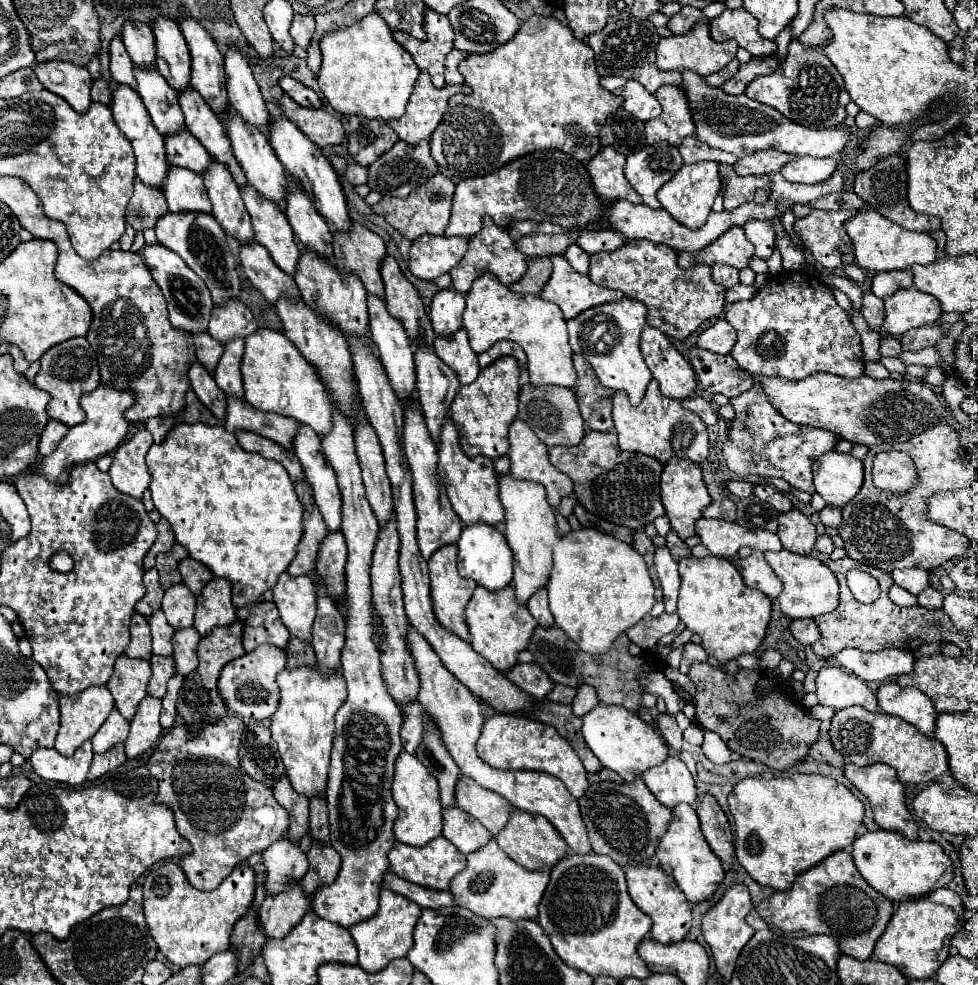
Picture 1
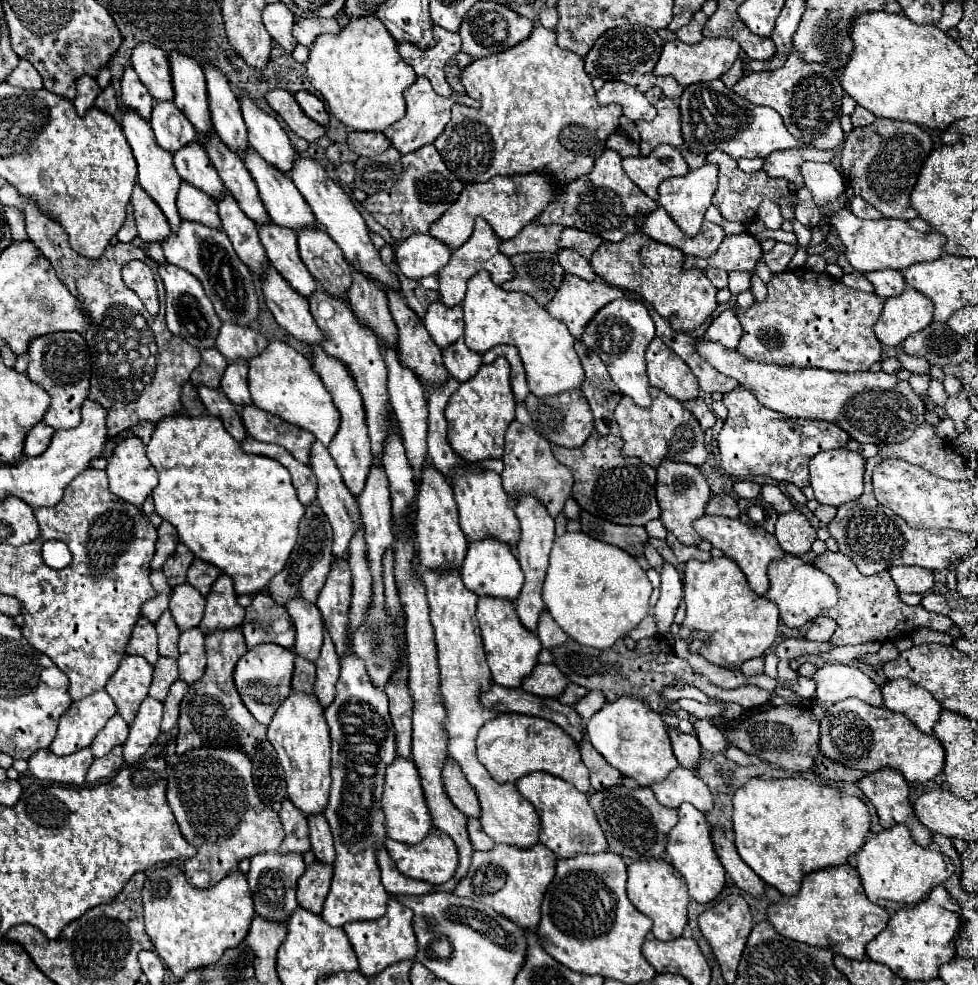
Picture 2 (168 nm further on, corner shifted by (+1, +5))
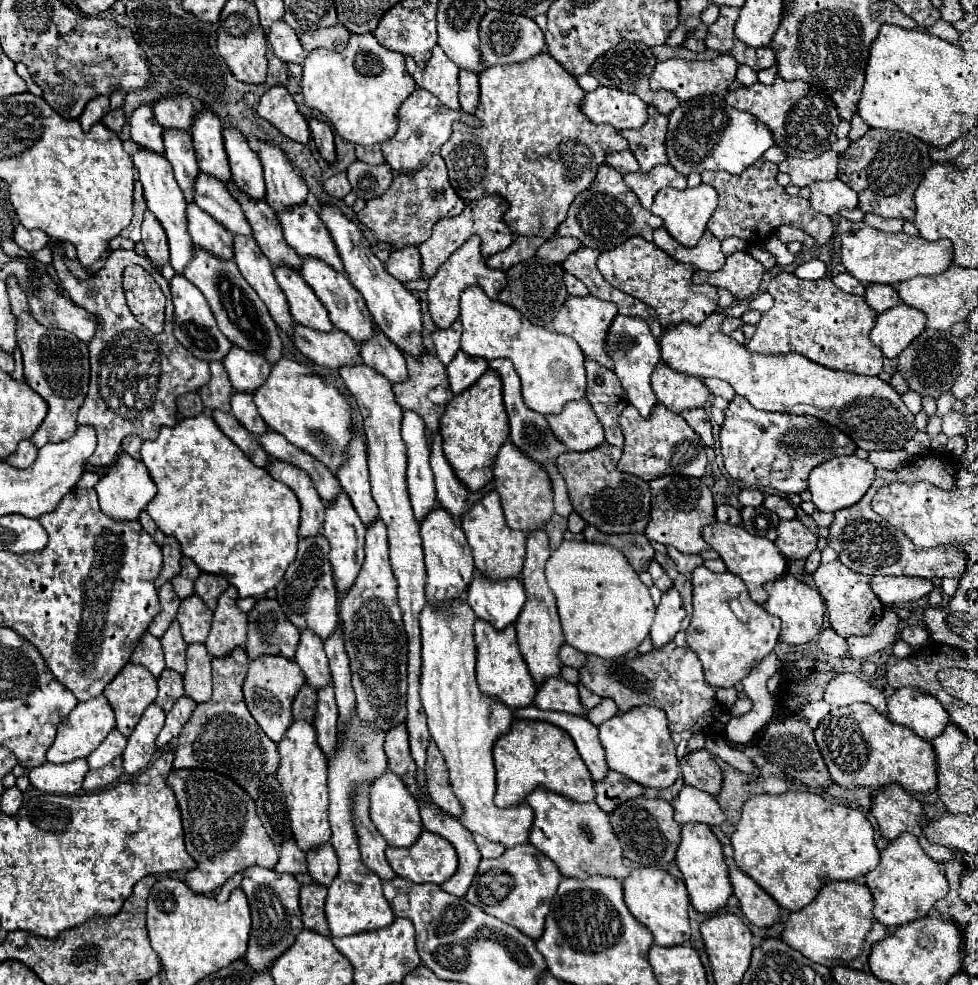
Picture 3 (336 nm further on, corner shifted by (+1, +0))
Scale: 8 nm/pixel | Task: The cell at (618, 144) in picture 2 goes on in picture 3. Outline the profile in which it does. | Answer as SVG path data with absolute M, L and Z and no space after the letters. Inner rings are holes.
M625 150L625 152L617 152L617 154L609 154L607 156L607 164L611 168L619 168L619 174L629 174L629 172L637 172L639 164L635 160L635 156Z

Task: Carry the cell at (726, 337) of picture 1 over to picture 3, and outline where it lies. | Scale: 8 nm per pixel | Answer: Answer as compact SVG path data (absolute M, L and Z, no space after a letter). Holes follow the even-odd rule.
M725 318L725 322L723 322L723 334L731 336L739 344L743 344L743 340L745 340L741 328L743 328L743 320L741 318Z

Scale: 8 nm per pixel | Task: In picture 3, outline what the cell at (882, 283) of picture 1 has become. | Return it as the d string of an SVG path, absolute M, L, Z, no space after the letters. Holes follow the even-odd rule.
M871 284L871 286L867 286L867 290L865 290L865 302L877 314L881 314L881 312L885 312L885 310L901 304L897 290L893 286L885 286L885 284Z

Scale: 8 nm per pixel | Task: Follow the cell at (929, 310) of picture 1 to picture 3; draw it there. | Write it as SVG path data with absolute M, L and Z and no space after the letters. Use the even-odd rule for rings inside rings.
M899 304L877 316L877 324L869 338L883 350L887 358L897 358L923 330L923 312L907 304Z

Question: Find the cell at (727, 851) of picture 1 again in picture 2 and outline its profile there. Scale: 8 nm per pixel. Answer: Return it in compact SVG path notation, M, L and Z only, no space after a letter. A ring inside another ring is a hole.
M711 829L711 839L713 839L715 851L717 851L717 855L719 855L725 871L729 873L731 881L733 881L739 889L743 889L743 891L747 891L747 893L751 893L751 895L755 895L755 897L757 897L757 895L763 895L763 891L765 891L763 881L761 881L761 879L753 873L753 869L747 867L747 863L739 857L733 841L727 839L723 831L715 831L715 829Z

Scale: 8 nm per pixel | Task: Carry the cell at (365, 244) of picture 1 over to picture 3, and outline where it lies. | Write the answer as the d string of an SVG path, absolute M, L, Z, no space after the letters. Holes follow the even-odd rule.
M377 332L369 342L361 344L361 358L363 364L383 374L391 384L407 380L407 366L401 350L381 332Z

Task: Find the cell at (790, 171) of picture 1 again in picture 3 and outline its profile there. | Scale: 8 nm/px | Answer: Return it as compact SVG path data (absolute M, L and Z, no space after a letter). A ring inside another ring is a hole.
M841 180L813 182L811 186L811 208L819 214L833 216L839 210L857 208L857 194Z

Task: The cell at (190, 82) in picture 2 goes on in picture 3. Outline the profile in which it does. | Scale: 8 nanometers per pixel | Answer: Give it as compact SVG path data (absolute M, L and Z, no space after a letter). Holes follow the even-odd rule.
M209 108L199 110L195 116L191 136L201 172L217 178L223 184L231 182L231 170L223 146L223 126Z

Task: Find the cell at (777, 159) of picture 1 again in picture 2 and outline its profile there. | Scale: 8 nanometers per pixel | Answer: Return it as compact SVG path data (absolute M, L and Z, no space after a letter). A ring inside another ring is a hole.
M813 147L805 149L787 149L787 151L775 151L765 157L763 171L771 177L783 177L797 187L801 187L801 173L799 165L805 161L833 161L833 151L821 151Z

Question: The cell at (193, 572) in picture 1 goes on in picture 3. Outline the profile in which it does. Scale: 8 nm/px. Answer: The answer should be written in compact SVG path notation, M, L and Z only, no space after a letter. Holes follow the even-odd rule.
M201 574L195 580L195 594L211 608L217 608L217 598L221 592L225 592L229 588L229 582L223 576L215 576L215 574Z

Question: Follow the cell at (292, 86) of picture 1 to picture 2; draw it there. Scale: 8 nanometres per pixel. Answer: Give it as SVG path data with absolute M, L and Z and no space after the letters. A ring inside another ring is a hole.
M295 91L295 99L297 99L297 103L301 105L301 109L303 109L313 121L317 121L317 123L321 123L321 125L327 125L327 123L329 123L329 115L327 115L325 105L323 105L323 101L321 101L319 97L315 97L315 95L307 93L307 91Z

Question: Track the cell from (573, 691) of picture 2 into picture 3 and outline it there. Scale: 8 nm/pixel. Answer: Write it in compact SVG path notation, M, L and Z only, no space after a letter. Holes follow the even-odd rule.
M579 684L577 688L579 688L579 696L581 696L583 706L587 706L589 710L591 710L591 708L595 708L595 706L597 706L597 704L603 700L601 696L597 696L597 694L593 694L591 690L587 690L583 684Z

